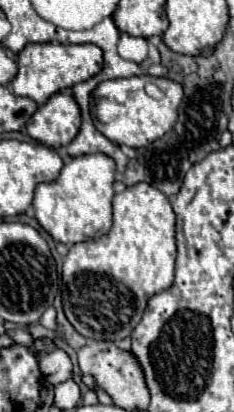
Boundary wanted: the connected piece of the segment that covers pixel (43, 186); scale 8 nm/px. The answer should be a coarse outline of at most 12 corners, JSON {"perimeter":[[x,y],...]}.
{"perimeter":[[73,158],[37,184],[37,222],[65,246],[107,234],[115,162]]}

